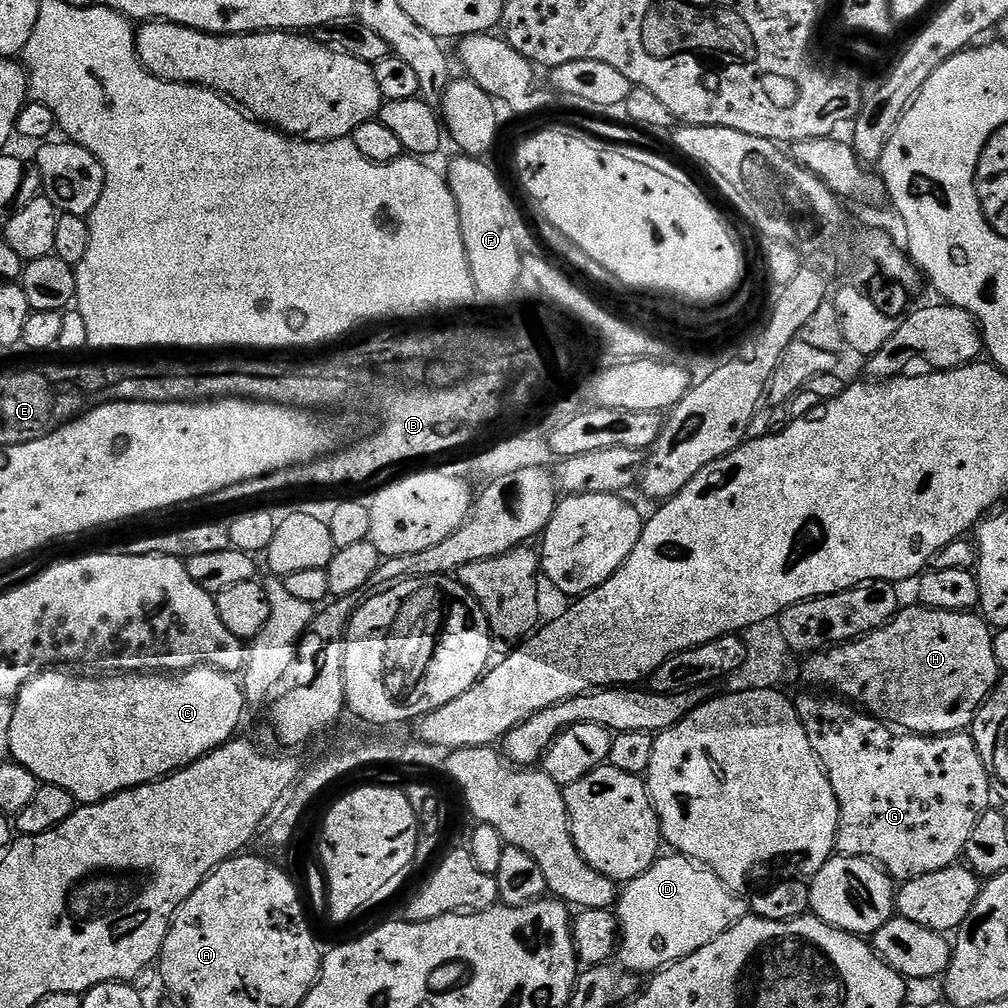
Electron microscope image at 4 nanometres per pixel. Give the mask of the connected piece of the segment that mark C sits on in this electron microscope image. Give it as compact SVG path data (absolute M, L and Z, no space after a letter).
M201 666L191 668L188 672L175 674L104 674L101 680L92 676L71 676L68 670L49 670L39 672L32 680L22 686L22 690L14 697L12 704L12 721L10 722L11 759L20 764L30 774L34 774L40 784L53 784L66 790L81 805L97 804L110 799L120 792L131 788L141 788L143 784L151 784L154 780L162 780L181 768L189 768L195 760L210 755L215 748L221 748L237 735L236 727L244 716L246 701L241 681L231 672L223 672L217 668Z

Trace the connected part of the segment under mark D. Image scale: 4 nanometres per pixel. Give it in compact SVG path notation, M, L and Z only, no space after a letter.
M679 854L661 855L655 864L650 866L636 880L627 881L625 890L618 900L618 964L625 972L641 974L640 972L655 973L670 964L676 964L682 958L702 950L714 938L726 934L730 926L734 926L744 916L749 915L747 903L739 900L733 889L726 887L716 875L701 866L697 861L690 860Z

